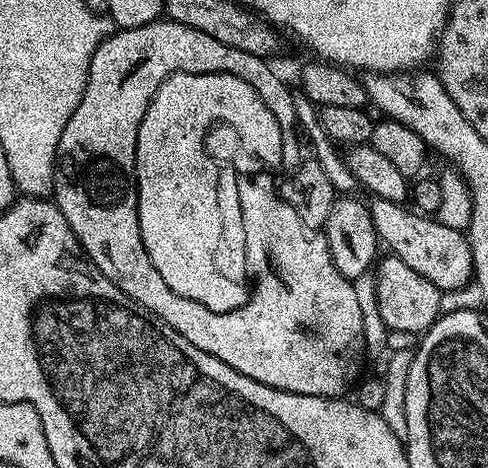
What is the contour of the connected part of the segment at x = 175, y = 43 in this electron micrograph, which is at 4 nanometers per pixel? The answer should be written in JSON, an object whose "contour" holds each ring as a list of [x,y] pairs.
{"contour":[[[157,20],[142,27],[117,29],[100,45],[98,52],[94,52],[82,100],[78,108],[74,108],[74,116],[70,116],[70,124],[62,128],[62,140],[58,140],[54,201],[60,207],[62,216],[66,216],[80,247],[100,269],[102,276],[126,292],[130,300],[142,304],[142,308],[154,312],[154,316],[170,324],[178,336],[186,336],[194,348],[202,348],[202,352],[222,360],[222,364],[242,372],[242,376],[258,380],[258,384],[266,384],[275,390],[323,398],[347,395],[352,381],[354,386],[361,377],[360,357],[366,354],[362,311],[351,281],[345,286],[332,286],[328,278],[328,298],[316,298],[320,306],[296,306],[296,298],[260,298],[252,302],[252,306],[218,316],[218,312],[210,312],[210,308],[194,300],[186,300],[186,296],[178,296],[178,292],[172,290],[172,283],[162,280],[162,272],[154,268],[148,247],[142,244],[138,224],[136,141],[146,108],[171,74],[236,74],[238,80],[246,80],[246,84],[251,84],[260,76],[250,64],[244,62],[242,48],[222,44],[222,40],[214,40],[214,36],[198,32],[198,28],[171,20]]]}

